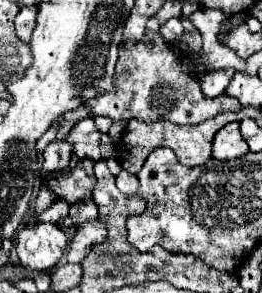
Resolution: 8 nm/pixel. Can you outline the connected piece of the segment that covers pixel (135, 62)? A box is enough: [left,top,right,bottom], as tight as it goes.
[83,30,241,124]

